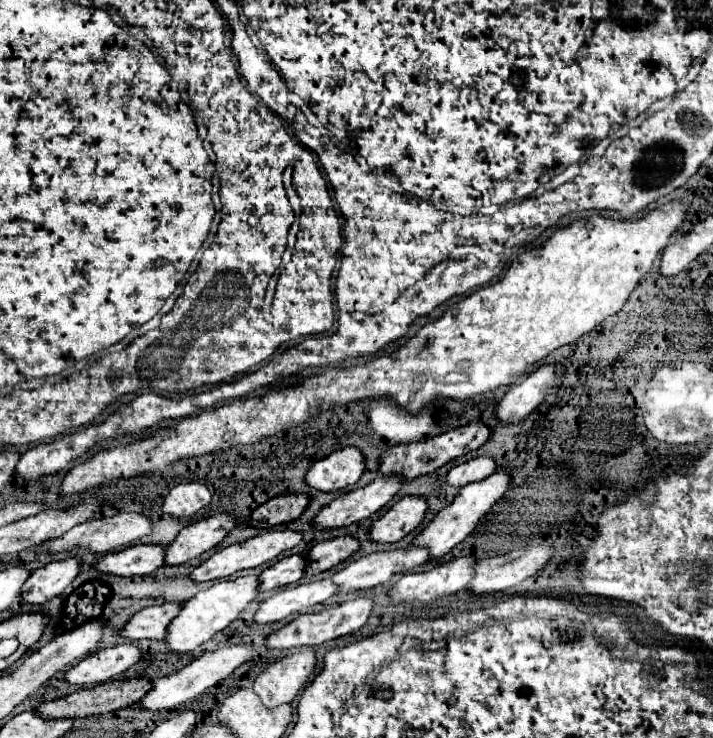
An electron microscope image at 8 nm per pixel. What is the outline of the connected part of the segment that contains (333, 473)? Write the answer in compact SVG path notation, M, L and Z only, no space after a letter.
M345 447L321 461L315 461L305 475L305 483L317 491L339 491L355 485L363 471L365 465L361 451Z

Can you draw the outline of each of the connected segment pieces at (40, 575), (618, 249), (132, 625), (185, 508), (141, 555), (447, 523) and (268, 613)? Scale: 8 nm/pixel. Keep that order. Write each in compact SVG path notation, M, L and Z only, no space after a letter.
M63 559L35 569L23 585L21 599L29 605L45 605L49 599L63 593L63 589L77 577L79 559Z
M667 203L661 209L649 211L639 221L613 221L609 217L593 215L591 219L575 221L573 225L559 229L543 247L527 249L519 261L511 263L505 277L493 285L481 287L473 295L465 297L463 301L451 305L445 315L415 333L399 351L391 355L383 355L373 359L367 367L353 367L339 371L339 379L333 385L333 379L325 379L323 375L307 379L299 387L283 389L283 391L269 391L259 399L235 399L215 411L203 411L197 417L181 419L171 429L159 431L157 435L135 441L133 445L99 451L89 461L71 467L61 483L61 497L83 495L91 487L111 485L119 479L133 479L133 477L151 477L165 469L169 469L175 461L193 459L211 455L217 451L225 451L235 445L253 445L263 439L269 439L281 431L289 431L309 419L311 413L323 413L337 405L347 405L359 399L389 399L397 407L405 409L407 413L415 415L423 409L429 409L439 399L455 399L467 401L475 395L495 391L503 385L515 385L515 381L527 375L527 369L533 363L543 361L555 349L575 343L581 335L593 331L605 317L615 315L623 303L627 301L629 293L637 287L639 279L647 275L659 257L661 249L667 245L669 237L681 227L685 221L685 205L681 203Z
M163 603L153 607L143 607L141 611L133 613L131 619L121 627L119 635L123 639L163 639L167 635L167 625L179 613L181 605Z
M181 483L169 491L163 501L163 513L173 517L191 517L211 503L211 491L201 483Z
M133 545L95 559L95 569L115 577L143 577L163 567L163 553L161 545Z
M499 469L497 473L489 475L481 483L465 485L459 491L459 495L455 497L455 501L451 505L447 505L445 509L441 509L433 517L433 521L429 525L425 525L425 529L411 541L411 545L413 547L427 547L429 559L441 559L443 555L447 555L457 543L461 543L475 529L479 519L495 505L495 501L499 501L503 497L507 487L509 487L509 471L507 469Z
M329 579L301 583L297 587L285 587L261 601L261 607L253 617L253 623L269 625L283 619L291 619L297 613L305 613L309 607L327 601L329 597L335 595L335 591L337 591L337 585L331 583Z

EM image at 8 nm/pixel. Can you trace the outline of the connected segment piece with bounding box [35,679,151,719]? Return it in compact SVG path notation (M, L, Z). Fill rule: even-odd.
M125 679L125 681L107 681L101 685L95 685L91 689L81 689L71 695L65 695L55 701L43 701L35 711L43 719L77 719L77 717L89 717L89 715L99 715L99 713L109 713L117 709L125 709L133 705L133 701L139 701L147 691L151 689L149 679Z

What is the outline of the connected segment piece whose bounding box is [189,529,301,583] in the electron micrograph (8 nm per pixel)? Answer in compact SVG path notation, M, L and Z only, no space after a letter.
M269 529L253 539L247 539L243 543L235 543L235 545L229 545L225 549L219 549L215 551L207 561L203 561L201 565L197 565L191 573L189 573L189 579L195 581L195 583L205 583L205 581L219 581L219 579L227 579L231 577L233 573L241 571L241 569L255 569L271 559L275 559L277 555L281 555L283 551L287 549L293 549L297 543L301 541L301 533L297 531L279 531L279 529Z

